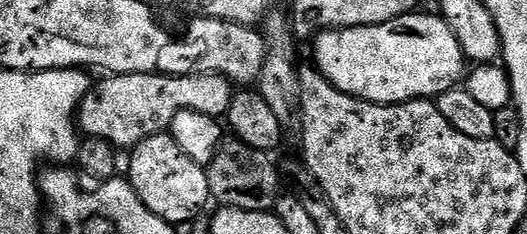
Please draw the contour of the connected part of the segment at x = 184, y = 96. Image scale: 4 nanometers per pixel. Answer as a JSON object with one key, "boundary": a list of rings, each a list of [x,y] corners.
{"boundary":[[[115,74],[100,85],[89,87],[78,106],[80,128],[85,137],[93,136],[110,142],[117,150],[131,150],[146,138],[168,132],[174,116],[182,110],[198,110],[198,114],[227,117],[234,95],[234,85],[224,76],[163,76],[154,74]]]}

